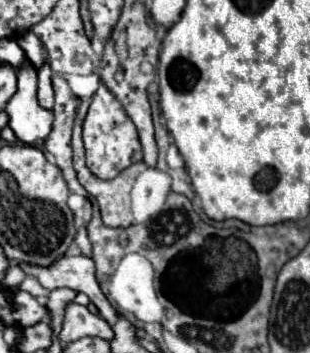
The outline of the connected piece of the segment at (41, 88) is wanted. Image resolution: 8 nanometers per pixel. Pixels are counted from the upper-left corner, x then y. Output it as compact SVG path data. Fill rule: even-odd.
M45 64L37 74L37 96L39 104L45 108L53 106L53 88L51 88L51 68Z

